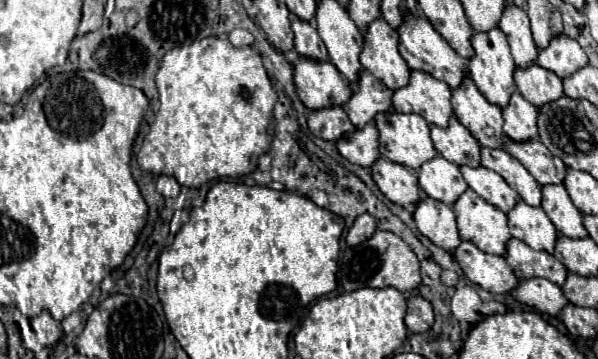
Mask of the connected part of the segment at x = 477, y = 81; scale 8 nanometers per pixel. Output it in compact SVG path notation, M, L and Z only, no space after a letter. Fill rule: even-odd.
M498 27L488 31L488 33L474 33L472 47L474 47L476 55L468 61L468 67L470 67L470 77L472 77L474 85L486 97L488 103L504 109L510 103L510 97L516 93L516 81L514 81L516 63L512 59L512 53L510 53L510 47L508 47L504 33Z

